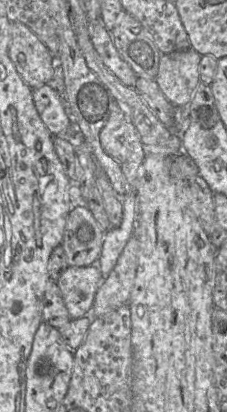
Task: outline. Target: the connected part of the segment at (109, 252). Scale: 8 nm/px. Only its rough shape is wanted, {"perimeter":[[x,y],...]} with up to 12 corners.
{"perimeter":[[122,197],[119,227],[105,231],[97,266],[107,277],[136,226],[136,198]]}

